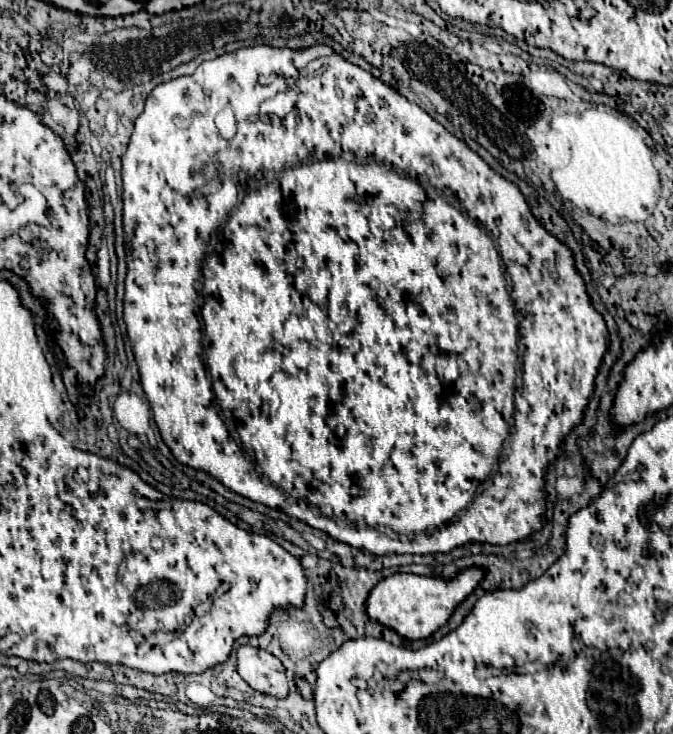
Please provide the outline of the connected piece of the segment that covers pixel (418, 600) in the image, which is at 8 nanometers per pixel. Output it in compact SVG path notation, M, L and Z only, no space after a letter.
M469 566L461 570L455 578L443 576L417 576L417 574L393 574L381 580L367 598L367 614L393 628L407 640L429 638L435 630L447 624L453 610L479 586L485 570L479 566Z

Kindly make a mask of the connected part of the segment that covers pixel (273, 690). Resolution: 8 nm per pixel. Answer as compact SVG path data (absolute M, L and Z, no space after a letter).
M249 644L241 646L237 652L237 672L257 692L277 698L285 698L289 692L281 660L267 650Z

